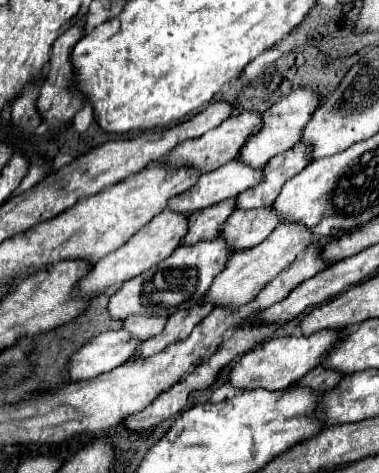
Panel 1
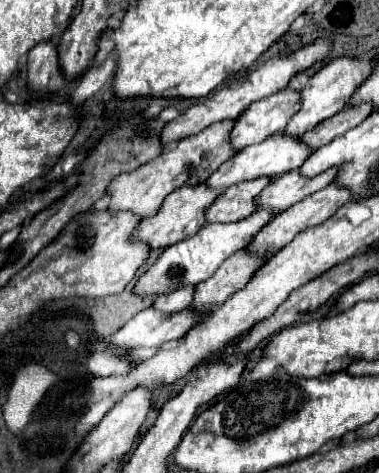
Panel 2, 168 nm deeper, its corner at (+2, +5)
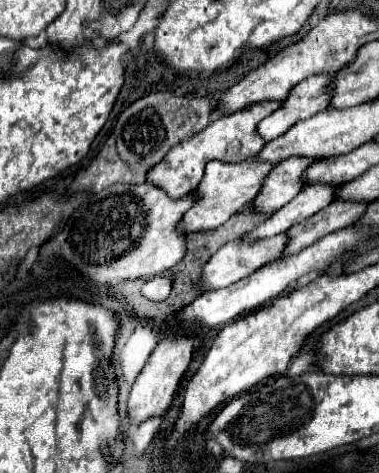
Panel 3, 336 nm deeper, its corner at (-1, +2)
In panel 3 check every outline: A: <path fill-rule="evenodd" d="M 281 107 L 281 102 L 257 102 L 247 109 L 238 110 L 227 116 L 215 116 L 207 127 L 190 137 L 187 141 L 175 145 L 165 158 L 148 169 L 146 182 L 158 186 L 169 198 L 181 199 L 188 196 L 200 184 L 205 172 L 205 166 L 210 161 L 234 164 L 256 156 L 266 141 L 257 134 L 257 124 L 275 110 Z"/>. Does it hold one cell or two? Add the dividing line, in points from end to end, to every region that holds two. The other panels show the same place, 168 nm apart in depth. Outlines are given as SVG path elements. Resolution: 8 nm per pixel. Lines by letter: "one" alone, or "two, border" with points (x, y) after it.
A: one

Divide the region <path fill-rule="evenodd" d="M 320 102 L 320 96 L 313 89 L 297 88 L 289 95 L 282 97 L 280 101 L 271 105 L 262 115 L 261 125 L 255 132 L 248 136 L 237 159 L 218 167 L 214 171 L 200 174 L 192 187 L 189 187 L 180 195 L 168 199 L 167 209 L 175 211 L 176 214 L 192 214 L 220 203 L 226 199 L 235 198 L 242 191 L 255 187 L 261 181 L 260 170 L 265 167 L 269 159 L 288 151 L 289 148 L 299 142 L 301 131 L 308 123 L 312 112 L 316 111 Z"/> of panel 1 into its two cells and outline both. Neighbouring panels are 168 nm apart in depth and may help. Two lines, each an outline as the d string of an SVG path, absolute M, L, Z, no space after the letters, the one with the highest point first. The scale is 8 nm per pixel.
M297 88L292 90L289 95L282 97L280 101L271 105L264 112L260 127L248 136L248 140L245 141L237 155L237 160L247 167L261 170L269 159L288 151L295 143L299 142L301 131L304 130L312 112L318 108L319 102L319 94L309 88Z
M233 159L214 171L200 174L192 187L168 199L166 208L176 214L189 215L220 201L235 198L240 192L255 187L260 181L260 170Z

